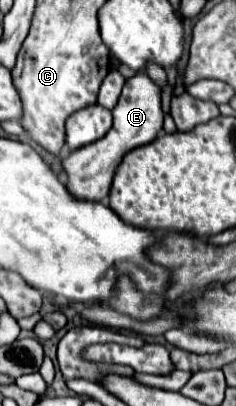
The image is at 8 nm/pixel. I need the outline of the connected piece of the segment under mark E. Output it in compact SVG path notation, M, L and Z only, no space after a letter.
M137 72L133 78L125 82L121 98L113 108L113 128L93 144L79 148L77 152L69 152L67 158L61 160L63 172L67 176L69 194L77 200L95 200L101 202L111 188L113 174L121 162L121 158L143 144L149 144L157 138L163 126L163 110L161 110L161 88L145 74Z

